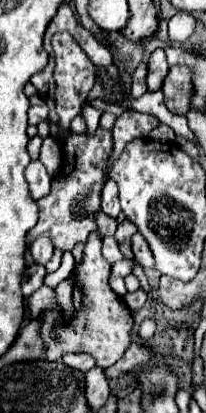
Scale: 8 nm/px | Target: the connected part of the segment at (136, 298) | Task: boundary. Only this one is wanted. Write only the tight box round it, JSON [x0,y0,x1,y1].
[123,289,147,311]

